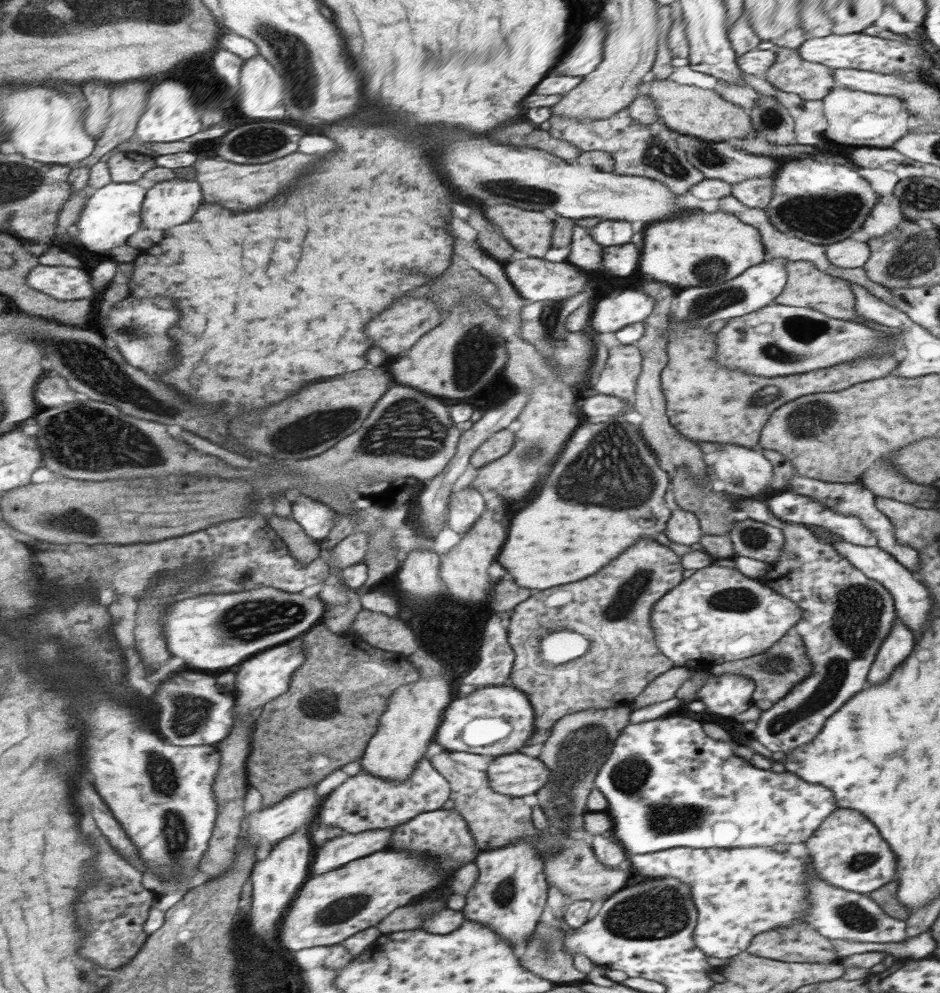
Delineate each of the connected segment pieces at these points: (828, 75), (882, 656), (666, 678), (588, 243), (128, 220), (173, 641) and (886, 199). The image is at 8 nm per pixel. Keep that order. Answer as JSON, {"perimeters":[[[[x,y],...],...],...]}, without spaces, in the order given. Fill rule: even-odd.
{"perimeters":[[[[774,47],[774,65],[766,72],[767,82],[781,92],[797,94],[804,100],[819,100],[834,87],[834,74],[829,67],[806,62],[799,50]]],[[[899,620],[895,622],[895,630],[891,630],[875,654],[867,672],[866,682],[869,682],[869,686],[877,686],[883,680],[887,680],[889,674],[911,654],[911,650],[913,634],[907,628],[903,628]]],[[[674,667],[667,670],[666,673],[659,674],[659,678],[651,681],[651,686],[647,686],[647,690],[642,690],[643,694],[635,697],[634,705],[630,707],[630,710],[673,698],[675,692],[678,692],[677,688],[685,683],[687,677],[691,677],[691,673],[693,673],[693,669]]],[[[574,224],[568,246],[569,253],[565,262],[582,272],[601,270],[602,246],[593,241],[587,228]]],[[[111,182],[103,188],[92,190],[76,223],[79,238],[73,244],[94,253],[104,252],[106,256],[113,248],[127,245],[129,237],[133,237],[143,227],[142,206],[147,193],[147,189],[135,182]]],[[[263,586],[247,592],[233,592],[233,594],[205,594],[199,598],[189,598],[171,604],[167,608],[167,614],[163,616],[163,634],[167,634],[167,648],[171,650],[173,656],[183,658],[187,664],[195,668],[221,670],[221,668],[237,666],[271,646],[297,638],[299,634],[302,635],[315,624],[322,622],[326,610],[327,603],[317,595],[307,598],[300,592],[291,594],[287,590],[277,590],[271,586]]],[[[891,195],[879,196],[877,204],[867,214],[860,228],[865,232],[865,240],[871,240],[891,234],[904,220],[905,216],[901,212],[897,198]]]]}

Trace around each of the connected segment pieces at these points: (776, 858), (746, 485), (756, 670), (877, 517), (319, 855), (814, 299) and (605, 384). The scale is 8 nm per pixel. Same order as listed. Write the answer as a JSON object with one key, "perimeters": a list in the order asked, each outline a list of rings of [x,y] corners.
{"perimeters":[[[[675,847],[674,849],[659,850],[654,853],[639,854],[639,856],[633,856],[630,859],[630,868],[633,866],[641,876],[647,876],[647,878],[659,879],[659,878],[673,878],[679,880],[681,883],[687,884],[691,888],[692,898],[694,906],[697,908],[697,924],[694,926],[694,942],[699,946],[699,950],[707,956],[713,956],[715,958],[730,958],[736,954],[742,953],[749,943],[749,940],[753,940],[755,936],[761,933],[767,933],[769,930],[787,928],[787,926],[795,926],[795,924],[803,923],[805,918],[805,910],[807,910],[807,885],[808,880],[806,874],[804,874],[805,861],[803,858],[792,856],[788,851],[776,852],[771,847],[747,847],[747,848],[734,848],[734,849],[692,849],[689,847]]],[[[737,444],[719,446],[718,451],[704,459],[727,495],[751,498],[769,490],[773,467],[761,452]]],[[[787,632],[770,649],[763,650],[762,653],[753,654],[749,658],[743,658],[738,661],[713,665],[706,670],[713,676],[739,674],[739,676],[751,678],[754,682],[751,703],[757,706],[760,711],[763,711],[776,706],[777,702],[785,697],[795,685],[805,680],[805,677],[813,672],[813,663],[810,662],[809,656],[806,654],[806,647],[802,638],[795,632]]],[[[794,474],[791,476],[791,480],[787,482],[785,491],[807,496],[815,499],[815,501],[819,501],[819,503],[823,503],[823,505],[827,505],[829,509],[843,513],[843,515],[855,515],[855,517],[862,519],[863,526],[866,526],[867,529],[875,535],[875,538],[877,538],[877,546],[881,550],[887,551],[887,554],[893,555],[899,563],[902,563],[902,565],[910,571],[917,570],[917,552],[915,552],[913,548],[909,548],[909,546],[897,546],[897,544],[895,544],[891,524],[887,522],[887,518],[877,509],[874,502],[874,494],[869,489],[863,487],[862,483],[829,483]]],[[[393,827],[364,830],[362,833],[344,834],[329,840],[316,850],[314,875],[325,874],[352,860],[385,850],[393,834]]],[[[783,261],[787,272],[787,281],[784,284],[782,292],[774,299],[774,303],[783,306],[811,307],[816,311],[822,311],[823,314],[835,319],[845,319],[853,323],[869,322],[865,317],[855,313],[854,295],[850,290],[850,283],[837,278],[832,278],[823,272],[820,272],[815,264],[808,261]]],[[[635,344],[609,349],[604,368],[592,389],[621,400],[623,405],[629,405],[627,409],[633,410],[635,380],[642,372],[641,361],[642,356]]]]}

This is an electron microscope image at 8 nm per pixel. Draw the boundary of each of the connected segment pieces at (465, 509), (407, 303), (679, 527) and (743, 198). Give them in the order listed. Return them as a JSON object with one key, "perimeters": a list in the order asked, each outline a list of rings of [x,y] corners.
{"perimeters":[[[[462,488],[451,492],[448,497],[448,515],[446,526],[457,534],[465,534],[473,526],[473,522],[486,510],[481,495],[473,488]]],[[[409,294],[405,298],[395,301],[395,306],[390,306],[387,314],[379,314],[379,318],[371,318],[367,322],[367,338],[375,342],[373,346],[383,350],[393,359],[409,350],[418,338],[432,330],[439,323],[439,310],[433,300],[427,298],[410,298]]],[[[681,508],[671,512],[663,536],[670,542],[679,543],[687,548],[702,541],[697,519],[691,512]]],[[[749,178],[731,184],[731,196],[749,208],[764,209],[773,196],[772,182],[769,178]]]]}

